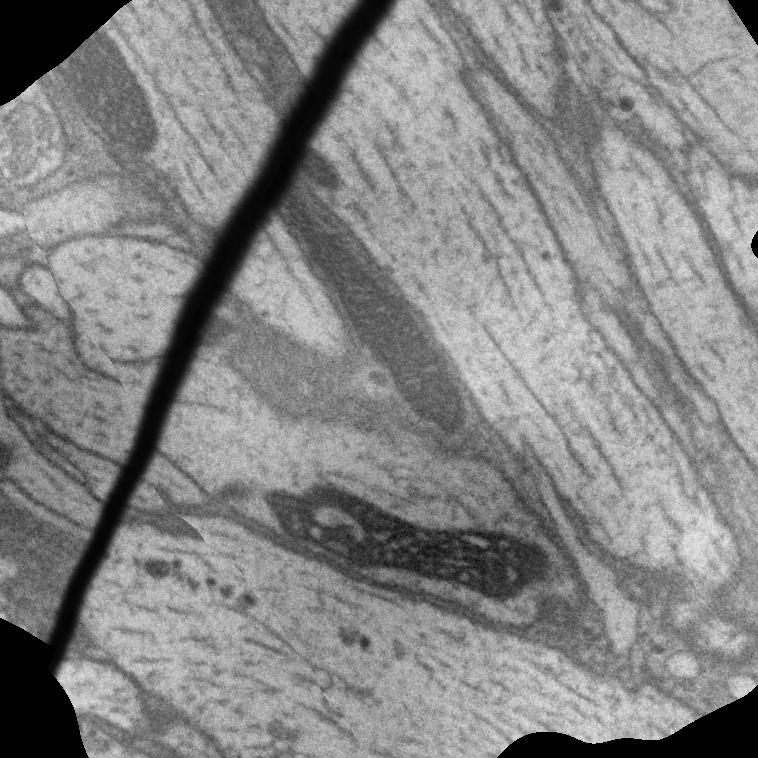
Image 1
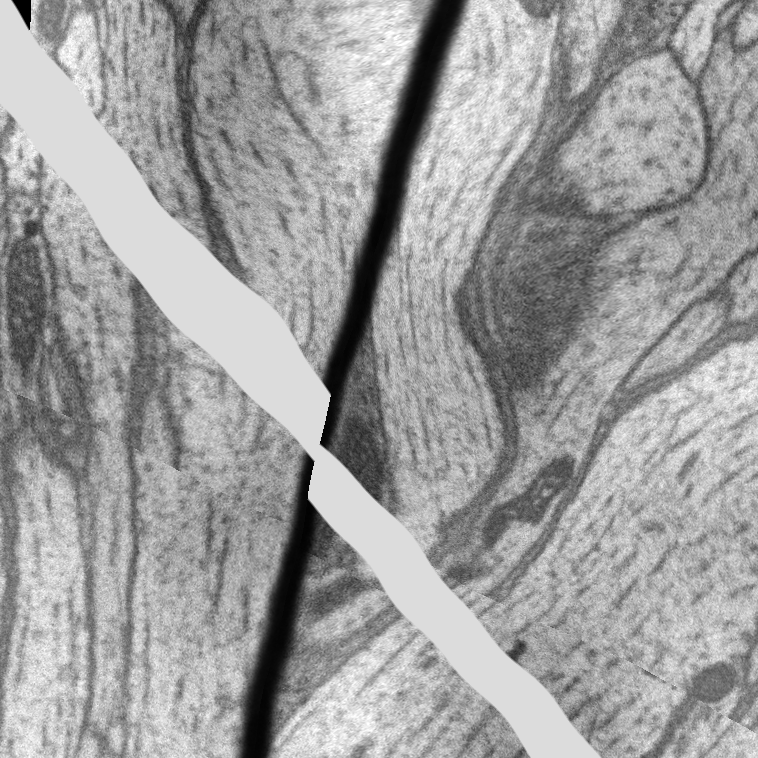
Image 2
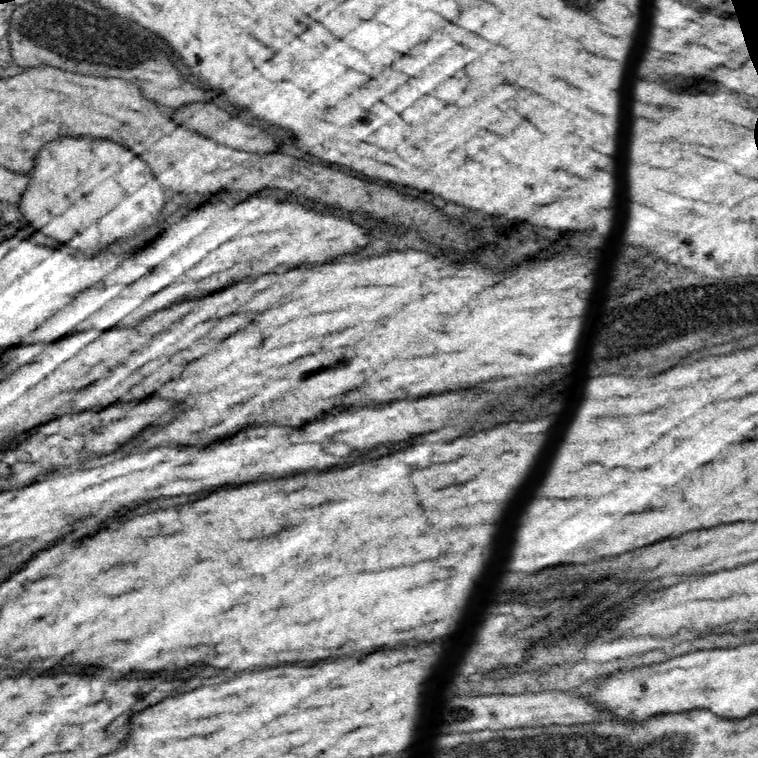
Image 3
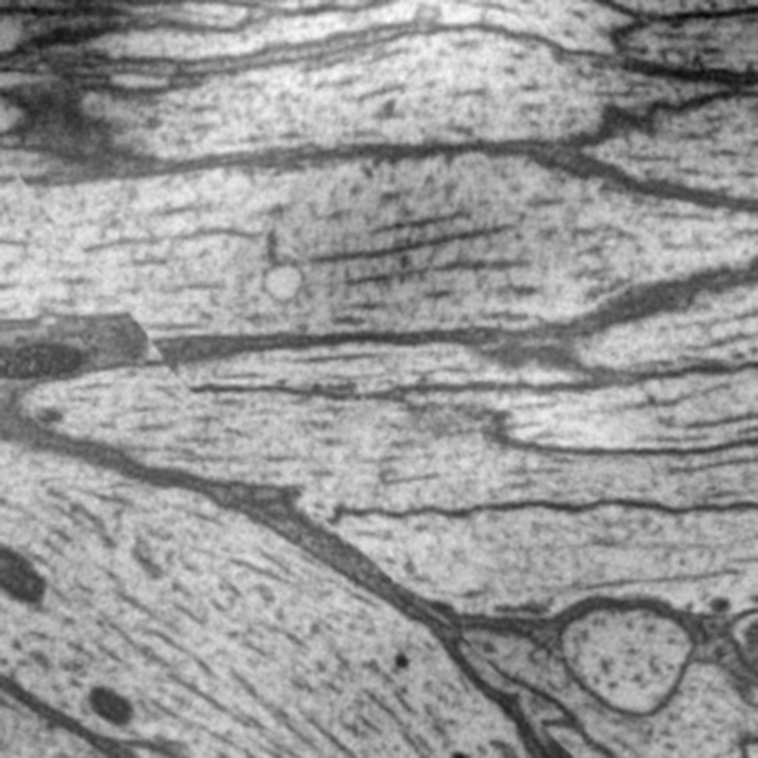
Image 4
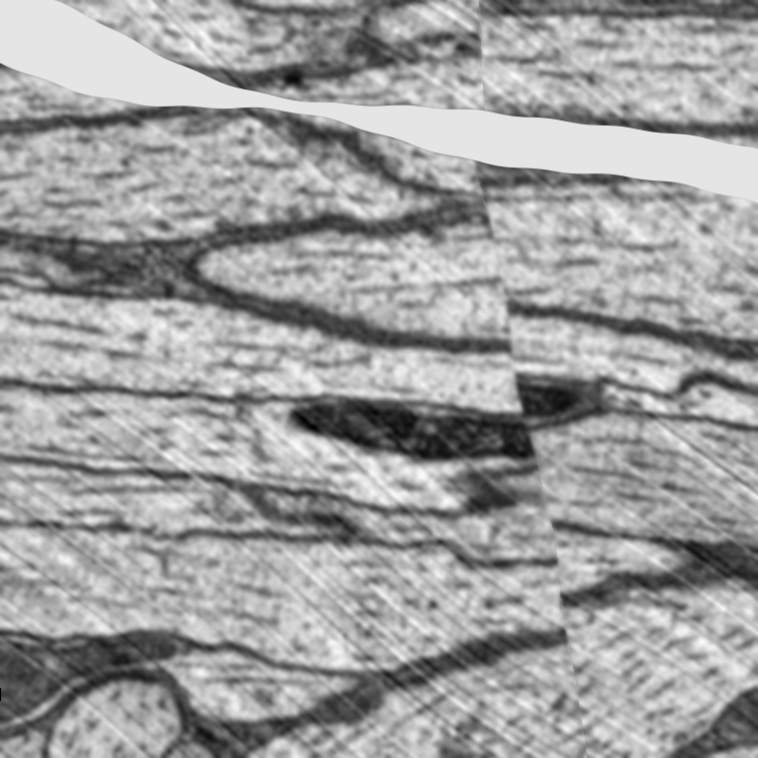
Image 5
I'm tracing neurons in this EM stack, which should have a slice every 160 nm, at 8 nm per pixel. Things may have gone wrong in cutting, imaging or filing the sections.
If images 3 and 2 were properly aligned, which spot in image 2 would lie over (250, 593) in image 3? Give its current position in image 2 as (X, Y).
(303, 196)

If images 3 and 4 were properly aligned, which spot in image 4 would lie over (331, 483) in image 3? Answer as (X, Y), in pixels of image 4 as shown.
(469, 321)

